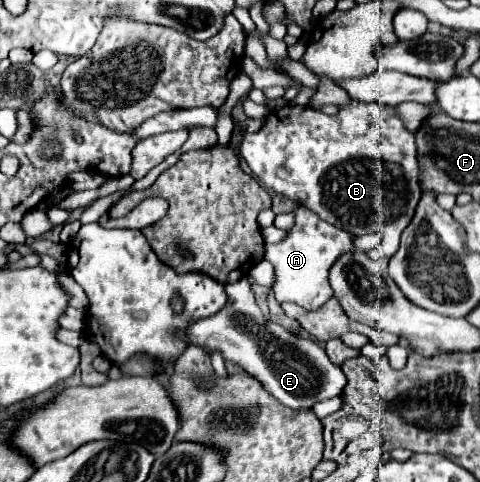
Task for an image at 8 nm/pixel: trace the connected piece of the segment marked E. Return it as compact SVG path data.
M246 278L226 284L228 302L214 316L192 322L182 338L188 346L204 348L208 354L220 352L224 362L236 364L246 374L260 380L260 384L270 392L280 404L294 410L308 410L316 402L340 396L346 386L346 376L340 366L332 364L326 350L312 338L294 334L280 324L264 318L256 304L252 286Z

